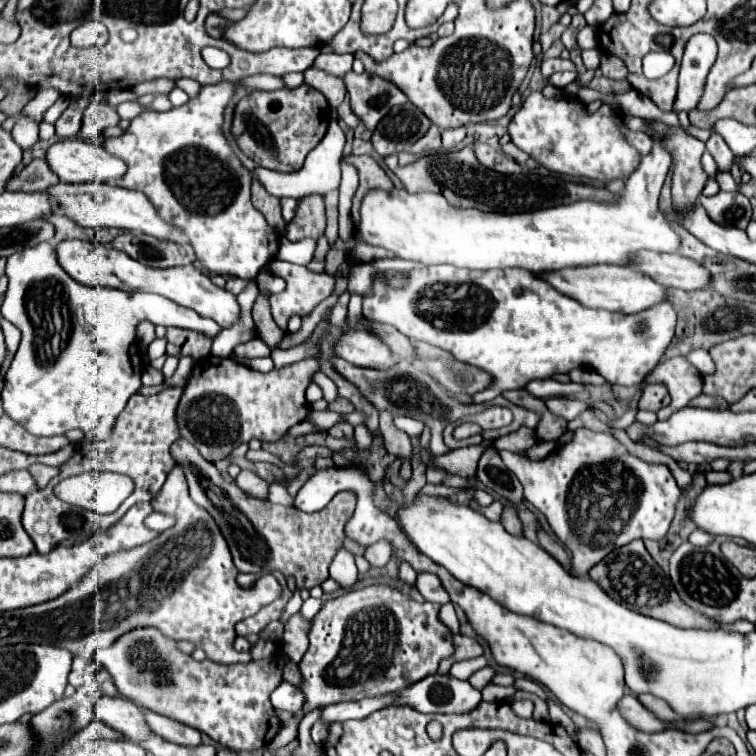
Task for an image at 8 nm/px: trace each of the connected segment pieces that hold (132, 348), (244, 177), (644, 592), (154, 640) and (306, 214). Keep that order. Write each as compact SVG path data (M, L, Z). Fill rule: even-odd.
M48 242L12 254L6 262L4 274L8 276L8 290L2 302L2 316L22 332L22 342L4 378L2 404L4 412L34 436L56 436L78 428L90 442L94 442L104 440L110 434L116 416L124 410L128 398L142 386L140 374L144 370L144 360L136 346L138 322L146 320L154 326L180 326L210 334L210 338L220 332L220 326L214 320L200 316L192 308L178 306L158 294L92 288L74 282L58 266L54 246Z
M218 82L214 86L202 86L198 98L180 108L172 108L168 112L148 110L136 116L122 136L106 138L102 148L108 154L124 160L128 166L126 174L118 178L116 184L146 194L158 216L188 236L198 262L206 270L220 276L254 280L260 268L264 268L278 252L280 234L262 218L262 214L258 214L258 210L254 210L250 202L252 174L240 164L222 134L222 114L236 88L236 82Z
M634 540L614 552L610 552L600 564L596 564L588 576L612 598L616 600L618 604L622 606L628 606L630 610L638 612L638 614L644 614L644 616L650 616L650 618L656 618L656 620L662 620L662 622L668 622L672 626L678 626L678 628L724 628L724 630L730 630L730 632L742 632L742 634L748 634L748 632L754 632L754 624L752 622L746 622L746 620L738 620L738 622L732 622L732 624L724 624L724 626L718 626L716 622L708 620L704 614L696 612L694 608L690 608L688 604L684 604L680 598L678 598L678 592L674 590L672 586L672 580L662 572L662 568L652 560L652 556L646 552L644 548L644 542L642 540Z
M146 628L124 634L114 646L98 650L94 660L110 672L122 696L142 708L192 726L234 752L266 746L280 730L280 718L270 704L270 694L282 682L284 658L274 656L230 666L210 662L208 658L196 662L182 654L174 640ZM150 662L154 662L154 668L148 666Z
M310 194L298 200L296 216L286 226L286 238L296 242L302 238L318 240L324 234L326 216L324 216L324 198L318 194Z

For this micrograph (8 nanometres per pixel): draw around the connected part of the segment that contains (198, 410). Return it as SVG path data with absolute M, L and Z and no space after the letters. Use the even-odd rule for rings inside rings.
M200 358L194 362L176 408L180 436L194 444L210 462L226 458L232 448L252 438L276 442L294 424L306 420L310 410L304 392L312 382L314 372L318 372L318 362L314 358L300 360L268 374L250 370L232 358Z

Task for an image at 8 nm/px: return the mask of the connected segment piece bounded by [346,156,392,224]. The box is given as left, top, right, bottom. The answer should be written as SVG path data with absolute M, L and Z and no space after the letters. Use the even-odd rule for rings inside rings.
M346 156L346 160L350 164L354 164L360 172L360 186L358 186L358 192L356 192L354 204L352 204L352 218L354 218L354 224L358 224L358 208L360 208L360 202L364 198L364 192L368 188L388 190L388 188L392 188L392 182L386 176L386 172L380 168L380 164L370 156Z

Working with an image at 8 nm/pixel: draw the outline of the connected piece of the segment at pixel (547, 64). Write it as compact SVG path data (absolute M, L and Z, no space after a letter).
M544 58L540 64L540 72L544 80L548 80L554 72L560 72L560 70L576 70L576 68L570 60L562 60L562 58Z

